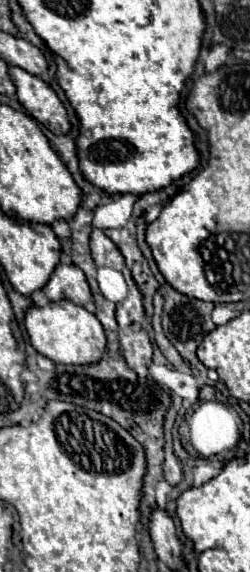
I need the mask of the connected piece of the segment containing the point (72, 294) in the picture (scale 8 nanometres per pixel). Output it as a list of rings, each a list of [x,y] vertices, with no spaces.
[[[58,264],[54,268],[50,280],[42,288],[42,292],[50,300],[70,300],[70,302],[80,304],[80,306],[84,306],[86,302],[92,300],[84,272],[80,268],[76,268],[74,264],[70,264],[70,266]]]

